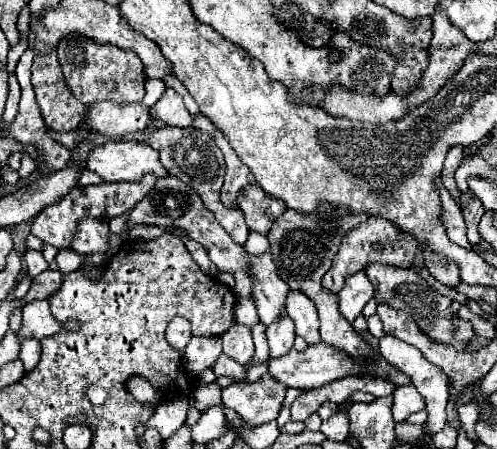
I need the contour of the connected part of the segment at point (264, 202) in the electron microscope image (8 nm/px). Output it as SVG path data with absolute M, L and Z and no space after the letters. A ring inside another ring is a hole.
M249 184L239 192L237 206L243 210L249 230L257 230L261 234L267 234L273 220L285 212L283 200L267 196L255 184Z

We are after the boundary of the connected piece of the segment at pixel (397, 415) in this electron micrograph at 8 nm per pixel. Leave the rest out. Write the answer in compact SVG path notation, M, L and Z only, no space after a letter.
M413 384L407 386L399 386L395 388L395 402L393 402L393 418L395 422L405 422L405 418L413 412L419 412L425 408L425 404L421 402L421 396L417 394Z

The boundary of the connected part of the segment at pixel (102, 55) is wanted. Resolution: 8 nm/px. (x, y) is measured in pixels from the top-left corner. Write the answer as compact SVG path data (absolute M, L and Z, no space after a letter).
M65 38L57 46L57 58L63 78L71 94L83 104L95 104L103 100L115 102L141 102L145 96L145 72L143 62L131 50L117 50L117 46L97 46L87 38Z

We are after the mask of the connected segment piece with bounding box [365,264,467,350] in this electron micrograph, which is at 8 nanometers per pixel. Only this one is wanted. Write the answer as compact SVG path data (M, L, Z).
M369 264L365 268L365 274L369 276L369 280L375 286L375 300L379 304L389 304L397 310L407 312L409 316L413 316L415 324L419 326L419 330L423 334L427 334L433 342L441 342L441 344L449 344L455 350L465 350L467 342L459 342L453 338L455 332L455 320L457 316L451 312L451 298L439 294L431 284L427 284L417 270L403 270L403 268L395 268L395 266L385 266L385 264Z

